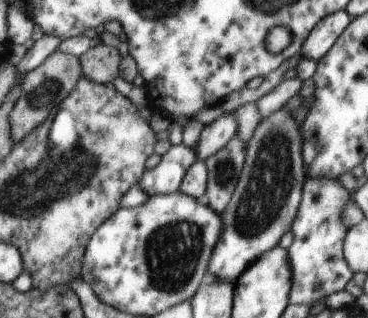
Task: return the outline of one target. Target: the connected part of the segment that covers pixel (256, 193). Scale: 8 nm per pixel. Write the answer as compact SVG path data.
M285 108L261 118L246 145L244 167L228 207L220 214L221 237L211 254L206 273L231 284L292 228L296 207L300 207L300 189L305 183L303 157L300 157L303 137L298 133L298 123Z

